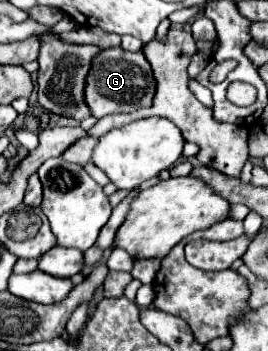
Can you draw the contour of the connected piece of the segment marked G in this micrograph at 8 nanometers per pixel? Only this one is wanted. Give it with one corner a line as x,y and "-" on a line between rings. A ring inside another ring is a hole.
117,46
117,48
105,48
93,58
91,70
87,74
85,100
95,118
149,108
153,102
153,94
155,94
155,78
149,62
141,52
129,52

